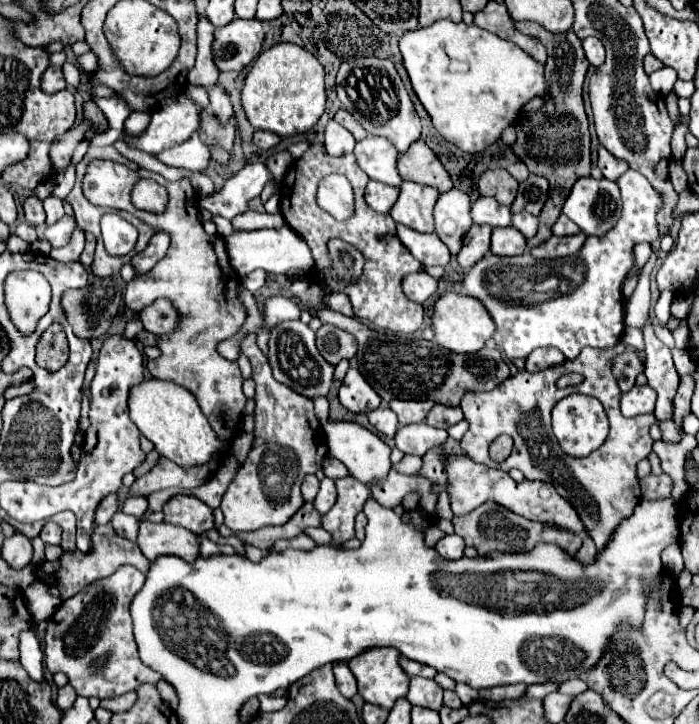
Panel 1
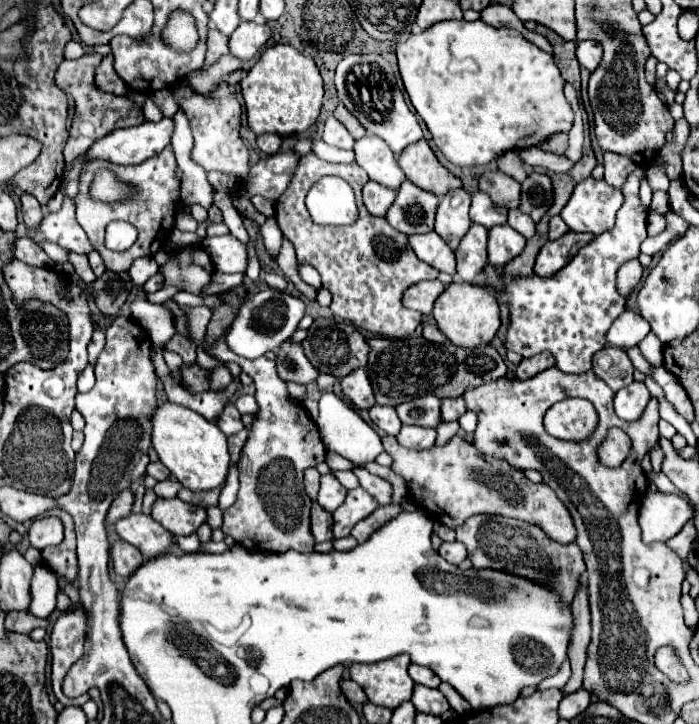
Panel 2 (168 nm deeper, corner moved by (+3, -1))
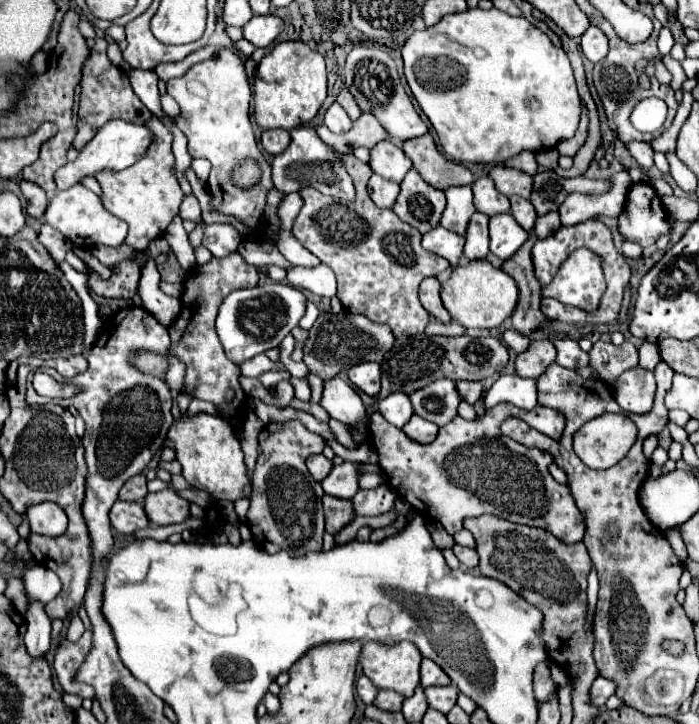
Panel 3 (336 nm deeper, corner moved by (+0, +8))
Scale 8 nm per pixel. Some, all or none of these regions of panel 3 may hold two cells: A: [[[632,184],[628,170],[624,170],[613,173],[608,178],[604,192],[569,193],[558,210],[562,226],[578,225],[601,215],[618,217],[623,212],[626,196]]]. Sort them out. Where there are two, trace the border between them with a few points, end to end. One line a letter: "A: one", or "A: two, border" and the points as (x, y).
A: one

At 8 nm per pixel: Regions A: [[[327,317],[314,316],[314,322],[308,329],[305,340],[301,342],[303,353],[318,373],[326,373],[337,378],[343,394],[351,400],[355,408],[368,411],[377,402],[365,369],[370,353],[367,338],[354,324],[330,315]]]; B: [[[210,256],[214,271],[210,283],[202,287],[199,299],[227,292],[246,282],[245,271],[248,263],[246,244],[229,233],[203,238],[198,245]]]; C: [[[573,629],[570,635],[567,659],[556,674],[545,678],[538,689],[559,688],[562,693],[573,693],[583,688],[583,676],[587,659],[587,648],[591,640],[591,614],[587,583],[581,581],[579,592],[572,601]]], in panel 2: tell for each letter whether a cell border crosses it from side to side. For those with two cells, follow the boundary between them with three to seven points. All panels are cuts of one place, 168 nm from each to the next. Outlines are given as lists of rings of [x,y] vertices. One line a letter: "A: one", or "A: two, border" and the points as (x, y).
A: two, border (364, 367), (358, 367), (350, 371), (340, 382)
B: two, border (214, 271), (229, 273), (244, 273)
C: two, border (568, 658), (570, 675), (560, 688)

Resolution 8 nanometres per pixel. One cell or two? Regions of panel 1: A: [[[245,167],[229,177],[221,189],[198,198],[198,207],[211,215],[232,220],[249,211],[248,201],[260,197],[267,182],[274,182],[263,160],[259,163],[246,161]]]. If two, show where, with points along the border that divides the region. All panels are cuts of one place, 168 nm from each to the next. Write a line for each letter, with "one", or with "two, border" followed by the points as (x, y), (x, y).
A: one

